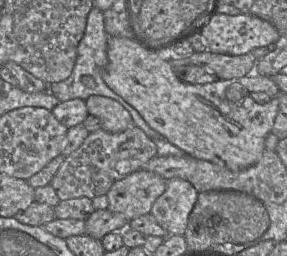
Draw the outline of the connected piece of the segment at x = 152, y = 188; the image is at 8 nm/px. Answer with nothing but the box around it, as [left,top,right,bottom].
[107,169,166,220]

